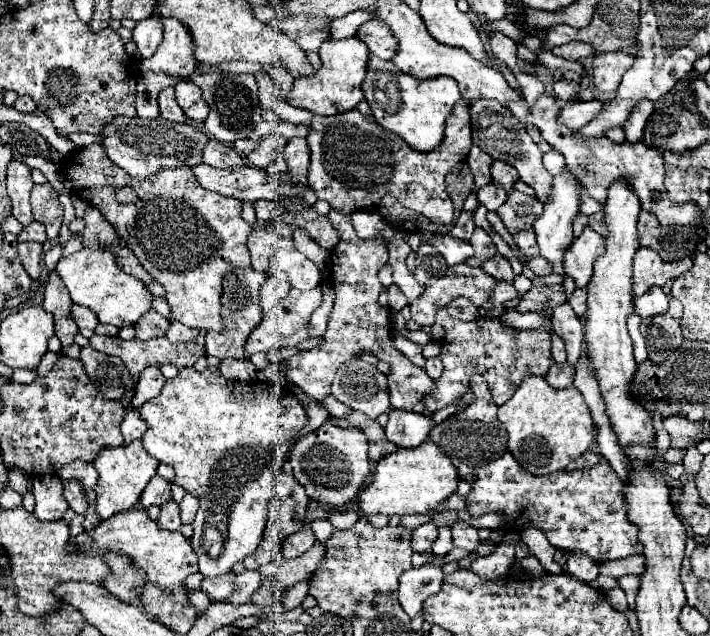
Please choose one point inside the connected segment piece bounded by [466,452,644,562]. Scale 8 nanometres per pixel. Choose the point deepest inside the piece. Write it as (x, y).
(585, 510)

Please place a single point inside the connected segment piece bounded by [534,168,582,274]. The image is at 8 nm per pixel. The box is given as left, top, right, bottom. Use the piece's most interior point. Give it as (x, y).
(553, 227)

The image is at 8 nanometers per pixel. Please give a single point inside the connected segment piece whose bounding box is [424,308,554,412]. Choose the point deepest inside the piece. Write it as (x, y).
(503, 355)

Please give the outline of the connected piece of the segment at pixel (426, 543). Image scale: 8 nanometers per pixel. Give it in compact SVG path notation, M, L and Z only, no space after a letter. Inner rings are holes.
M430 520L430 522L426 522L426 524L422 524L422 526L418 526L418 528L412 530L410 546L416 552L426 552L434 544L436 536L438 536L438 526Z

